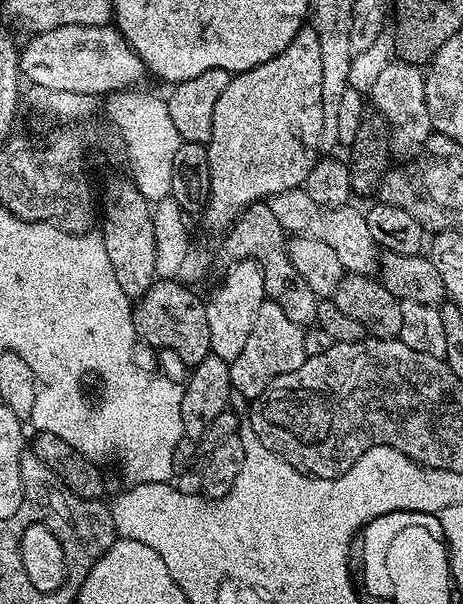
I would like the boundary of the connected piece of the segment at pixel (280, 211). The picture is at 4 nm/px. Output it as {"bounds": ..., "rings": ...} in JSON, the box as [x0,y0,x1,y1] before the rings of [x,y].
{"bounds":[269,188,377,276],"rings":[[[302,188],[281,190],[281,194],[270,197],[269,205],[276,225],[282,227],[291,236],[308,236],[317,238],[317,242],[325,242],[332,250],[337,250],[337,258],[341,262],[344,273],[356,272],[362,276],[371,276],[377,268],[377,246],[373,242],[373,234],[369,234],[367,217],[354,206],[345,208],[322,208],[305,194]]]}

